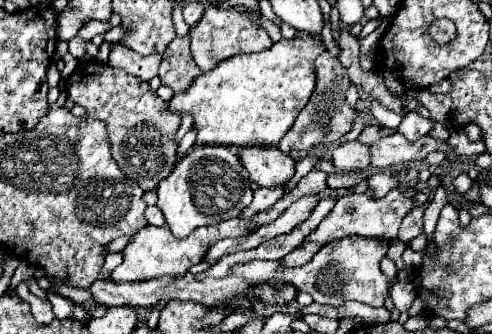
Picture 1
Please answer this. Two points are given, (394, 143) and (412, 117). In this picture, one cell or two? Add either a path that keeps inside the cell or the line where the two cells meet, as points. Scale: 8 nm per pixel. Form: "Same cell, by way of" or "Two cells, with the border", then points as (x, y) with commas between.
Two cells, with the border (396, 131), (403, 134), (403, 136), (406, 136), (407, 140), (410, 140), (411, 142), (418, 140), (421, 136), (424, 136), (425, 134), (430, 134)

